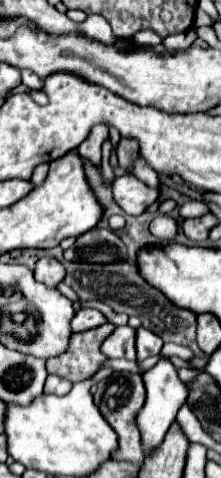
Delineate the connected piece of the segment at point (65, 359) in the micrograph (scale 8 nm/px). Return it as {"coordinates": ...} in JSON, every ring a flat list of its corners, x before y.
{"coordinates":[[103,323,99,329,71,333,71,345,59,357,53,357,47,361,49,367,53,365,53,369,47,369,47,371,61,375,63,379,67,379,71,383,77,383,77,381,91,377,99,369,99,365,107,359,99,351,99,345,103,343,103,339,111,331,113,331,113,325]]}

